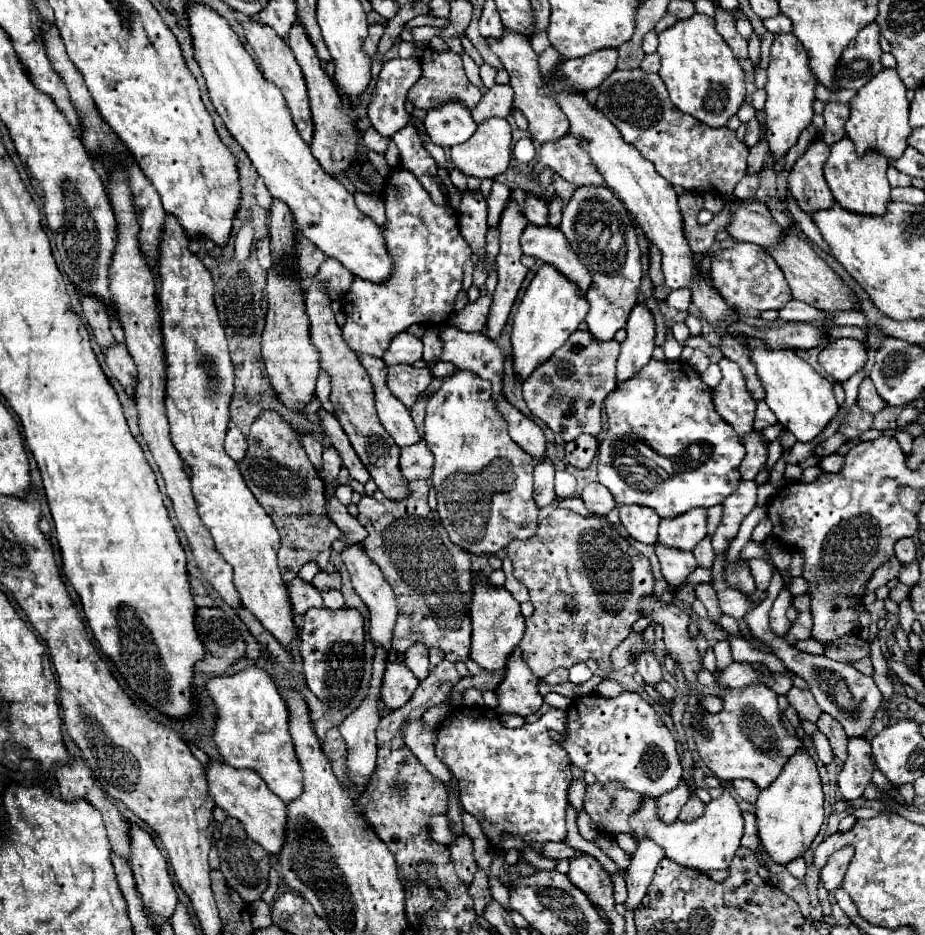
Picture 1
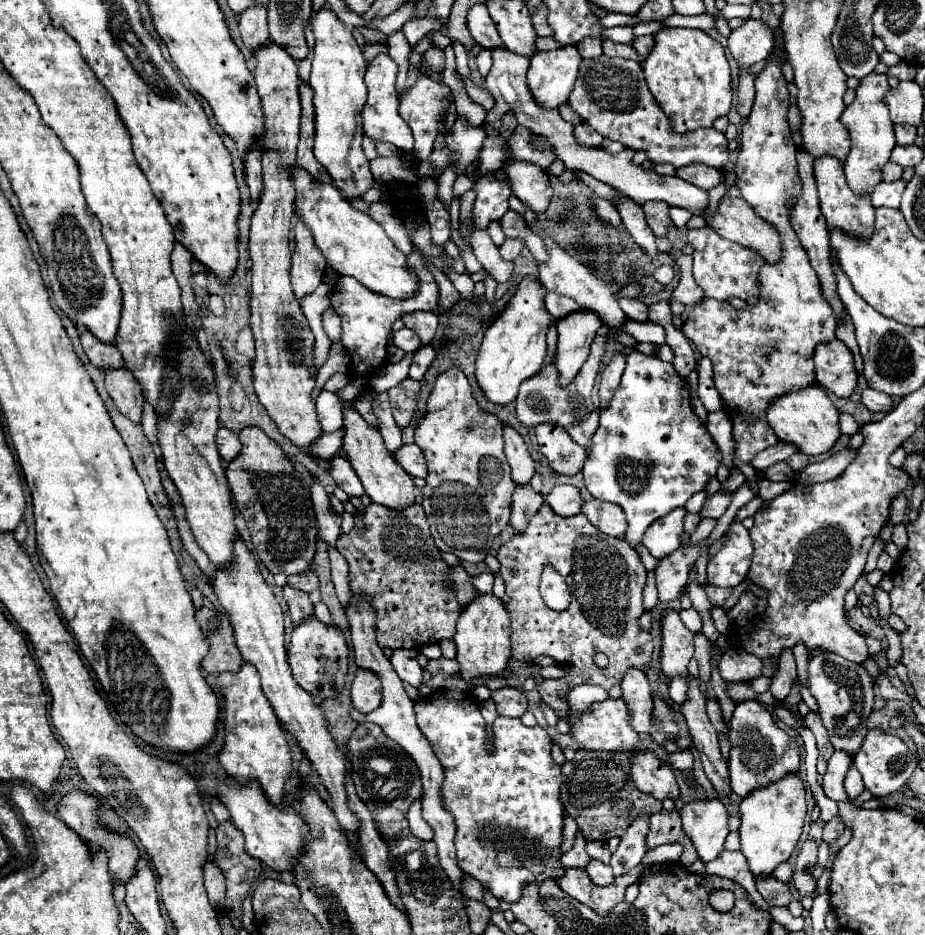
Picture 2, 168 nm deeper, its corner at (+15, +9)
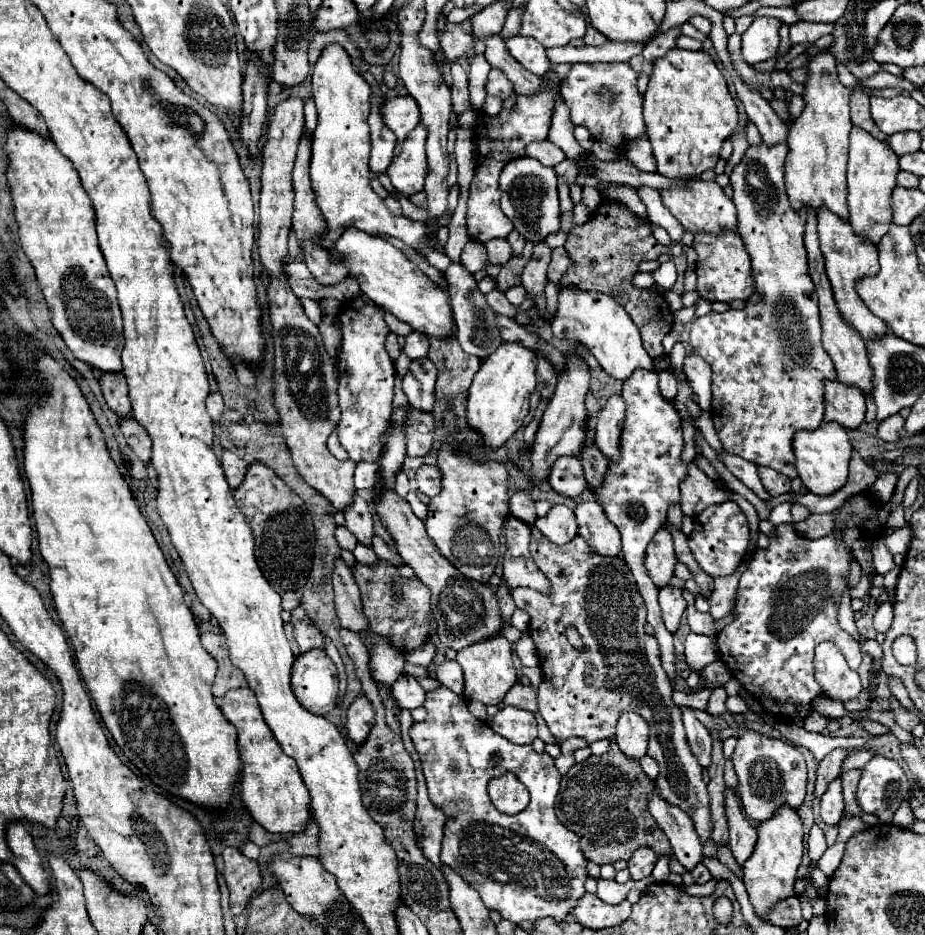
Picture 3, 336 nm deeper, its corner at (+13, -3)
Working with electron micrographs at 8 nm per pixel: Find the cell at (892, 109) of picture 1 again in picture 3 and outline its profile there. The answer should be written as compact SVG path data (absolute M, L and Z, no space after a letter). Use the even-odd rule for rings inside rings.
M861 127L851 129L851 151L849 151L849 165L847 165L847 199L849 199L849 213L851 213L851 227L861 237L879 245L881 237L887 235L889 225L893 223L893 207L891 207L891 193L897 183L897 155L887 143L877 141Z

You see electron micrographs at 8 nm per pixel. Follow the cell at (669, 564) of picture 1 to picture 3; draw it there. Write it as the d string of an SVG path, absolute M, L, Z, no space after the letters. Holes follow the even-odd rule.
M671 585L663 587L659 591L659 605L661 605L661 617L663 617L663 623L667 627L669 633L677 633L679 629L679 621L681 621L681 615L687 607L683 595L681 595L681 589L675 589Z

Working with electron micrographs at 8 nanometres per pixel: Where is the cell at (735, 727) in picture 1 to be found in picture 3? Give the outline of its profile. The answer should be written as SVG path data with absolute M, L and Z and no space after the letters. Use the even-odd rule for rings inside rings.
M745 731L737 741L731 761L739 777L741 805L751 819L759 823L763 819L771 819L781 805L795 811L801 807L807 791L807 761L795 745L781 739L767 739L755 731Z

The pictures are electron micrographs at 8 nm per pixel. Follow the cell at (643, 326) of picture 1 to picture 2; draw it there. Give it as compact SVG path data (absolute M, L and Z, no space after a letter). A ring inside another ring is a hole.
M615 351L611 355L611 361L605 365L605 369L599 375L599 399L601 407L605 407L613 395L613 391L619 385L619 379L625 371L625 355L621 351Z

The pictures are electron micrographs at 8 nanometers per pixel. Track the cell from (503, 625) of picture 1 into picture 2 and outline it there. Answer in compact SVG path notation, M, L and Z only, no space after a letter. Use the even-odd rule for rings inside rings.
M479 593L475 599L463 609L457 621L457 633L453 637L457 645L457 661L461 667L463 679L479 677L479 675L495 675L501 673L511 659L511 641L509 641L511 621L505 605L493 593Z

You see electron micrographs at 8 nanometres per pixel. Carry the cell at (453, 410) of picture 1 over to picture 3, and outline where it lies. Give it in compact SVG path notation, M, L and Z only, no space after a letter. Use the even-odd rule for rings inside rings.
M445 445L439 451L443 491L431 499L425 529L439 551L465 577L489 583L501 551L501 527L507 517L507 467L503 463L477 463L459 449Z

